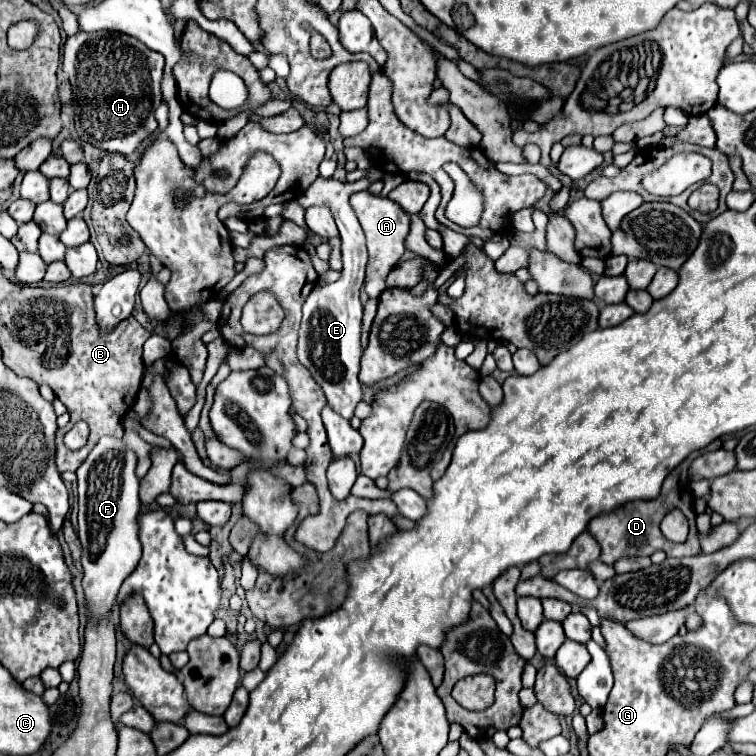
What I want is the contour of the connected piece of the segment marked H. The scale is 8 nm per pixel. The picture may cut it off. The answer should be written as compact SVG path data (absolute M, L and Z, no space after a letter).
M78 31L76 35L68 37L64 43L64 57L62 57L62 69L68 75L68 81L72 85L74 93L74 125L78 131L78 137L98 149L110 151L110 153L122 153L130 155L134 153L140 143L150 137L158 123L154 119L154 111L162 101L160 81L162 81L162 69L164 69L164 57L158 51L148 49L138 39L114 33L114 31L96 31L96 33L84 33Z

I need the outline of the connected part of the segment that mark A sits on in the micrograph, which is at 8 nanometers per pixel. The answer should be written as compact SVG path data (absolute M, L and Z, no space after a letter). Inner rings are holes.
M370 191L354 193L350 197L350 205L366 233L366 243L368 243L368 265L366 265L364 285L366 285L368 295L378 295L380 291L386 289L384 279L386 279L388 271L400 261L400 257L404 253L404 241L410 231L410 215L398 203L390 201L388 197L372 195ZM372 291L376 291L376 293L372 293Z

